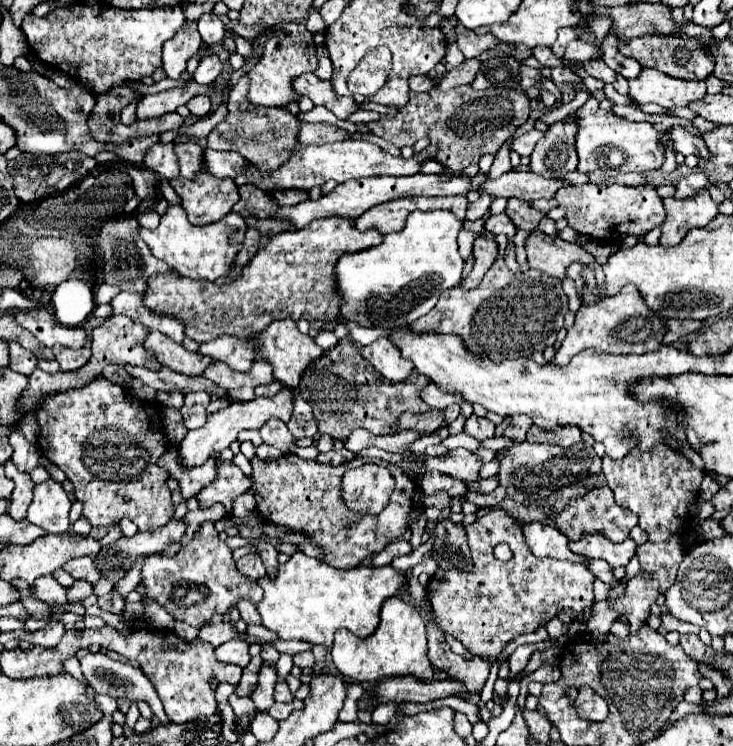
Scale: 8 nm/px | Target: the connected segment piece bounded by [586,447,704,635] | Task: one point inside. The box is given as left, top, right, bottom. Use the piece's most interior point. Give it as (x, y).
(657, 485)

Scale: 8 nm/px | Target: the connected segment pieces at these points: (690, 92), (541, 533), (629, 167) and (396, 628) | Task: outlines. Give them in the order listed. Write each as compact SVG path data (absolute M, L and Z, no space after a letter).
M644 67L636 79L630 79L630 97L640 103L658 103L664 109L686 107L690 101L702 99L706 93L704 81L674 79L658 69Z
M526 523L524 525L524 539L530 547L530 551L536 557L552 557L552 559L568 559L576 563L590 563L590 557L576 555L568 549L566 535L556 531L554 527L546 523Z
M586 87L581 91L590 94L590 101L578 109L576 115L576 153L578 153L578 171L596 173L604 171L606 175L630 173L630 171L648 171L658 169L664 163L664 151L658 149L658 133L650 123L630 123L624 117L602 111L598 101Z
M398 597L384 601L380 609L380 625L370 637L356 637L350 631L342 629L336 633L334 645L330 649L338 673L362 683L362 681L382 681L390 675L414 675L418 679L432 679L434 669L428 661L428 643L426 643L426 625L418 611L402 603Z

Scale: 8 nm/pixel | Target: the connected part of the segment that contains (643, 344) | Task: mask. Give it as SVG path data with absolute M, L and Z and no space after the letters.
M626 285L620 289L618 295L614 297L602 297L600 301L592 305L582 305L576 313L574 325L568 329L566 339L562 341L560 349L556 349L554 359L550 365L568 365L570 359L584 351L584 349L600 349L604 353L646 353L646 351L656 351L662 345L662 337L666 333L664 319L654 315L644 303L644 299L638 295L634 285Z

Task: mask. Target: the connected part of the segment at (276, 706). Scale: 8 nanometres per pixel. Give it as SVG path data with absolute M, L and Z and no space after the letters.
M275 702L272 705L272 707L268 710L268 712L277 721L281 721L284 720L285 717L288 717L293 710L294 710L294 706L292 703Z

